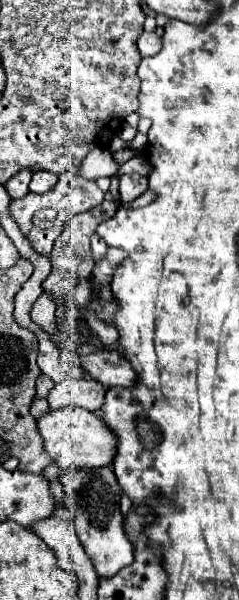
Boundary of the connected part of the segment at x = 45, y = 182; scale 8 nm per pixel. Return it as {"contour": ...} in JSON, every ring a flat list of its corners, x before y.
{"contour":[[35,171,29,189,33,193,47,193,49,189,53,189,55,183,57,183,57,175,53,175,49,171]]}

